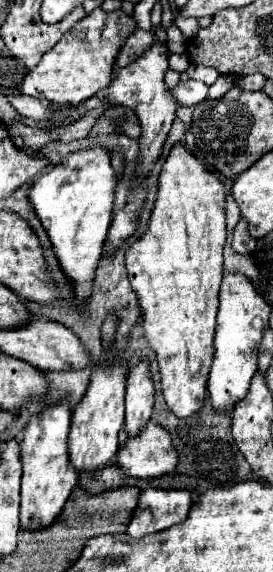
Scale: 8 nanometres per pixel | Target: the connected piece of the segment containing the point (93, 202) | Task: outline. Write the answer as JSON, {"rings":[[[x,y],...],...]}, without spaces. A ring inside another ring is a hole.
{"rings":[[[88,148],[70,154],[64,162],[44,172],[30,188],[28,198],[46,228],[54,254],[60,260],[62,270],[76,284],[76,300],[82,302],[90,296],[94,268],[104,248],[108,226],[112,222],[110,212],[114,204],[116,172],[110,166],[110,156],[104,148]]]}

